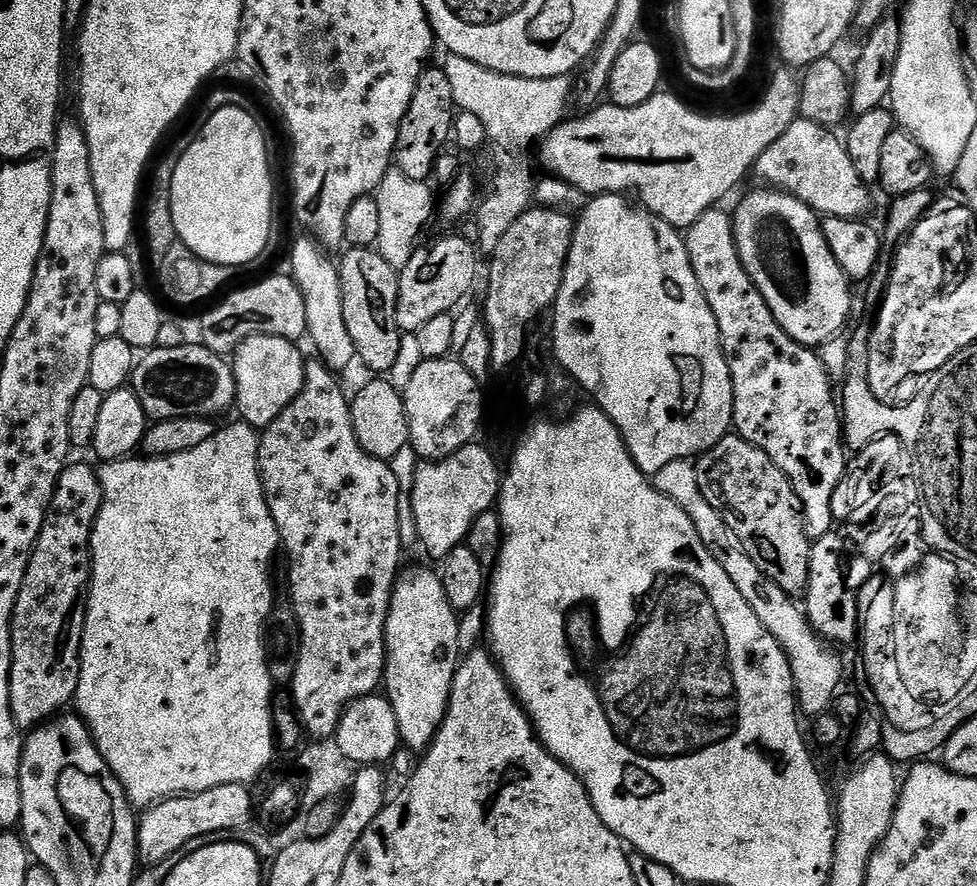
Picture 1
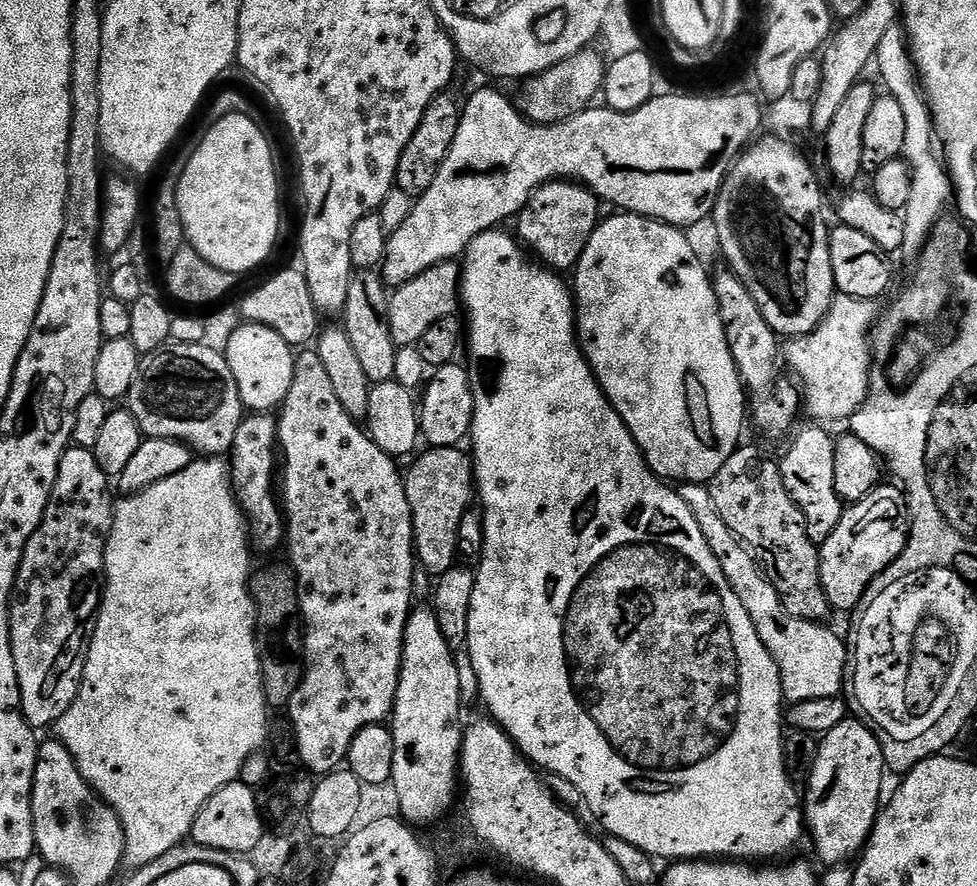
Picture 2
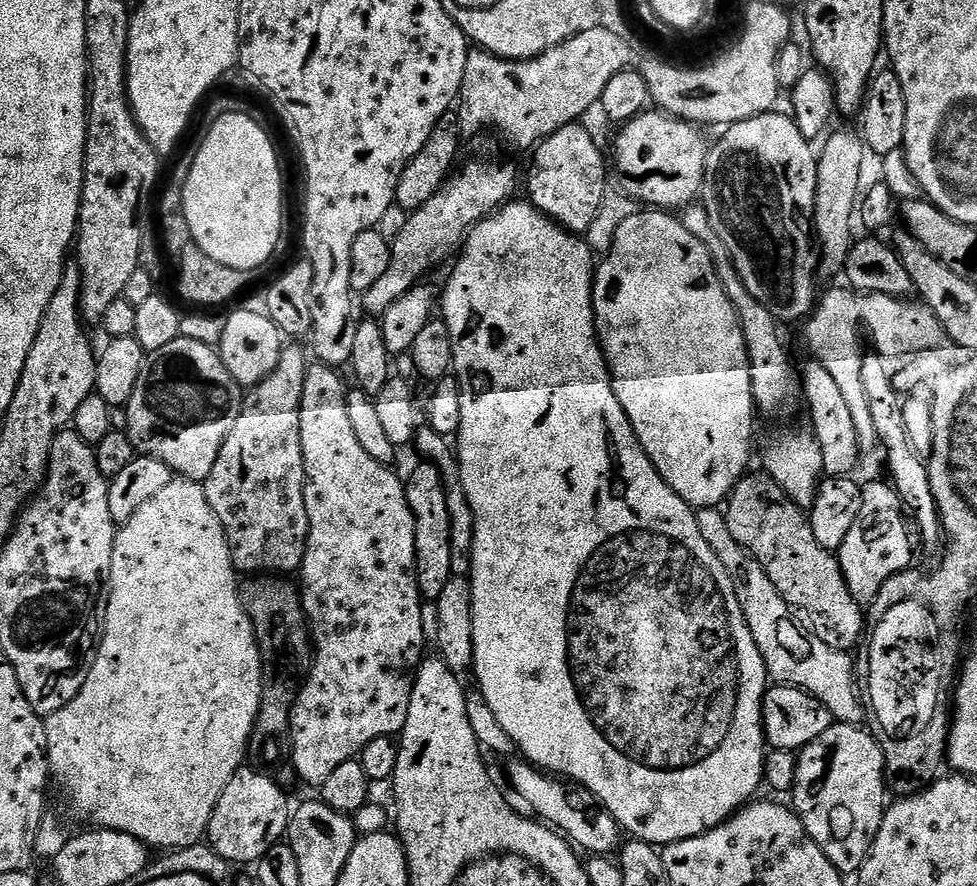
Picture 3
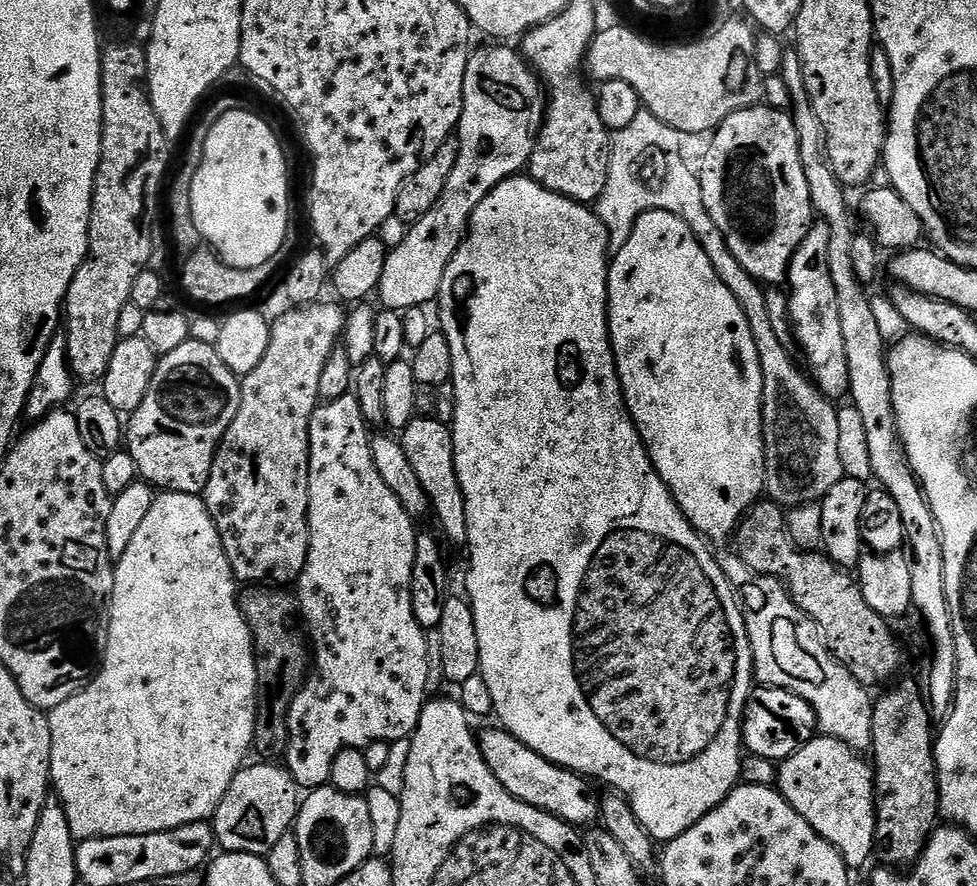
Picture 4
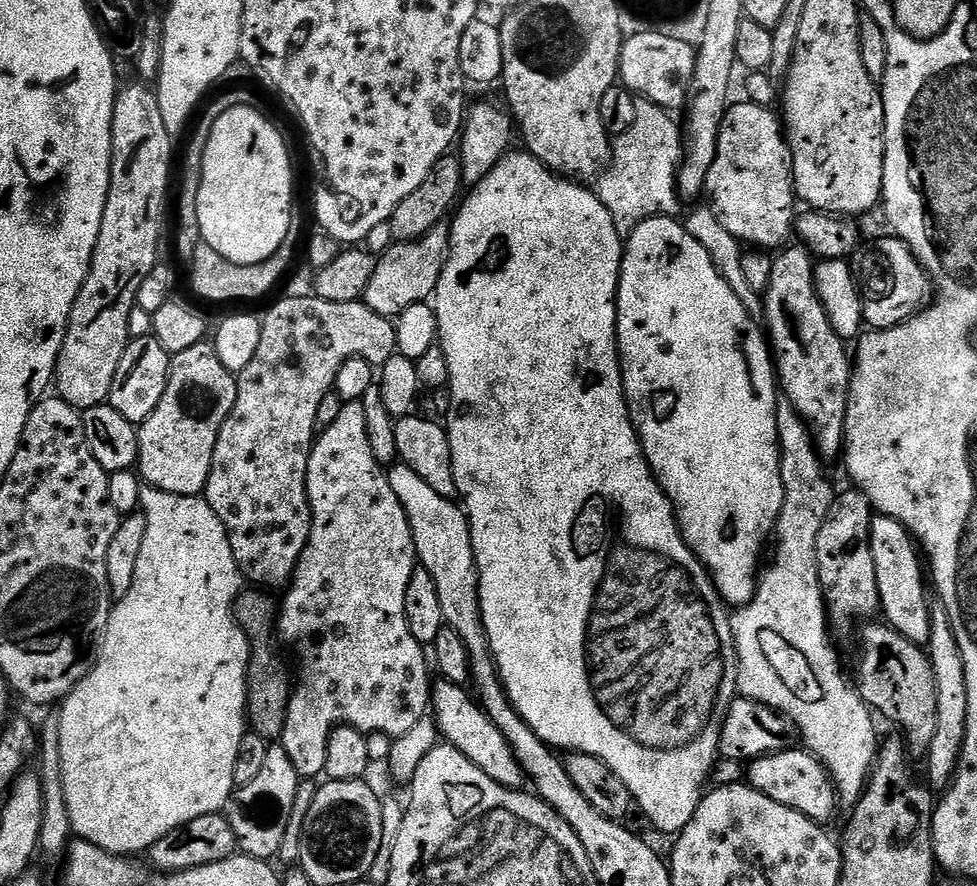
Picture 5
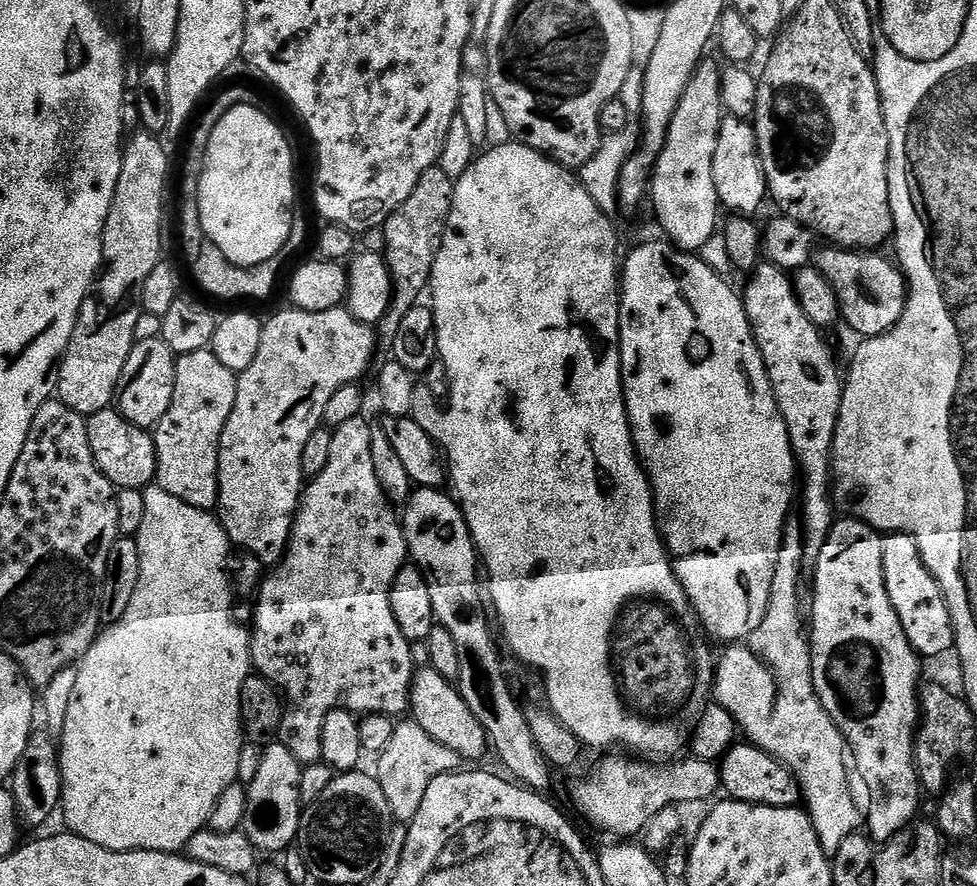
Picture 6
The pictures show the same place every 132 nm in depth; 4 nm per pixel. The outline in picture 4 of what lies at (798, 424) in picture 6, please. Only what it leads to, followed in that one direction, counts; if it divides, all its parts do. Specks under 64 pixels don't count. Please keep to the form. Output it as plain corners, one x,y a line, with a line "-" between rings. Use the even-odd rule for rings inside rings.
813,222
806,238
802,238
788,267
786,291
795,343
799,350
801,348
804,351
803,363
822,395
833,402
840,402
840,399
848,396
850,366
846,366
846,345
842,339
842,318
838,314
838,294
834,290
834,278
830,278
828,224

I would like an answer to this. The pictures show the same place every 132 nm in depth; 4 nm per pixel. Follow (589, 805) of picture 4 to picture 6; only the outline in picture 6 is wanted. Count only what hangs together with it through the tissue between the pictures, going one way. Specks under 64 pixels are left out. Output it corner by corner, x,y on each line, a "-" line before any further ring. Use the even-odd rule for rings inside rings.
431,666
417,667
412,674
412,703
410,705
411,719
416,721
430,738
442,742
442,746
450,746
454,754
458,754
461,761
476,760
485,751
489,751
488,736
482,730
478,718
470,714
470,706
462,698
460,689
453,681
442,678
438,670

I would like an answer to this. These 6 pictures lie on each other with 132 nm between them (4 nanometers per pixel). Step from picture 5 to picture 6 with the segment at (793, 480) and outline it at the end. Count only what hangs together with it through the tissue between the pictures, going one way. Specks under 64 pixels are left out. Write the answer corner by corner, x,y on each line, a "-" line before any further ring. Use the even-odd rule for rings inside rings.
785,523
784,537
780,540
780,549
776,555
776,565
774,566
774,582
770,586
770,602
766,610
766,618
762,618
762,626
758,626
758,630
754,630
745,638
727,645
728,648
724,652
724,657
719,657
716,666
716,675
714,677
714,700
721,708
727,710
734,717
738,725
739,731
746,735
747,743
753,744
754,747
760,748
766,754
770,754
774,758
778,758
791,772
796,775
796,781
800,783
800,794
803,803
806,805
808,817
812,820
814,830
818,834
818,842
822,846
822,850
830,857
835,857
838,846
842,846
842,842
846,842
846,838
857,835
859,826
862,824
862,808
856,805
856,800
852,797
852,792
848,789
848,768
850,772
850,764
846,759
846,741
842,733
838,730
838,726
834,726
834,722
830,718
830,714
826,714
826,710
822,706
822,702
818,702
818,694
814,690
814,682
812,681
812,649
810,647
810,636
806,631
806,616
800,613
800,575
806,571
804,563
804,529
799,523

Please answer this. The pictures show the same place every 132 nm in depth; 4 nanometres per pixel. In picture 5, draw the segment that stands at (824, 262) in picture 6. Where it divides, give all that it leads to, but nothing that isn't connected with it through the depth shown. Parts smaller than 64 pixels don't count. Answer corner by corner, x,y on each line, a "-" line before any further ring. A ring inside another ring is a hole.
892,234
887,235
873,244
865,243
854,260
856,283
859,284
860,294
864,298
862,319
872,330
893,328
895,324
901,324
903,320
923,312
934,296
932,278
916,261
916,255
903,240

